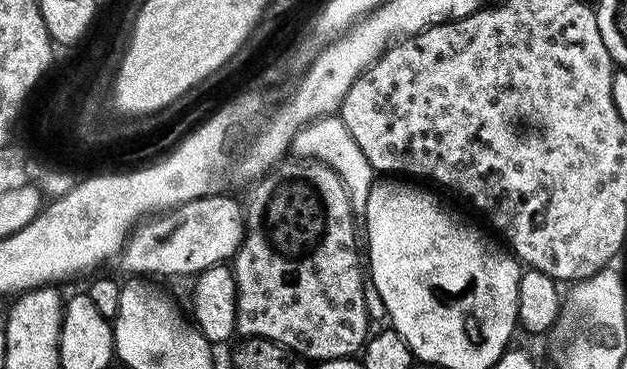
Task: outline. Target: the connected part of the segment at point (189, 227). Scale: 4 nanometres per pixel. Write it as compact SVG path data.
M218 194L193 199L141 221L119 251L116 264L124 272L136 273L138 277L145 276L144 273L194 277L231 260L245 235L245 215L239 200Z

